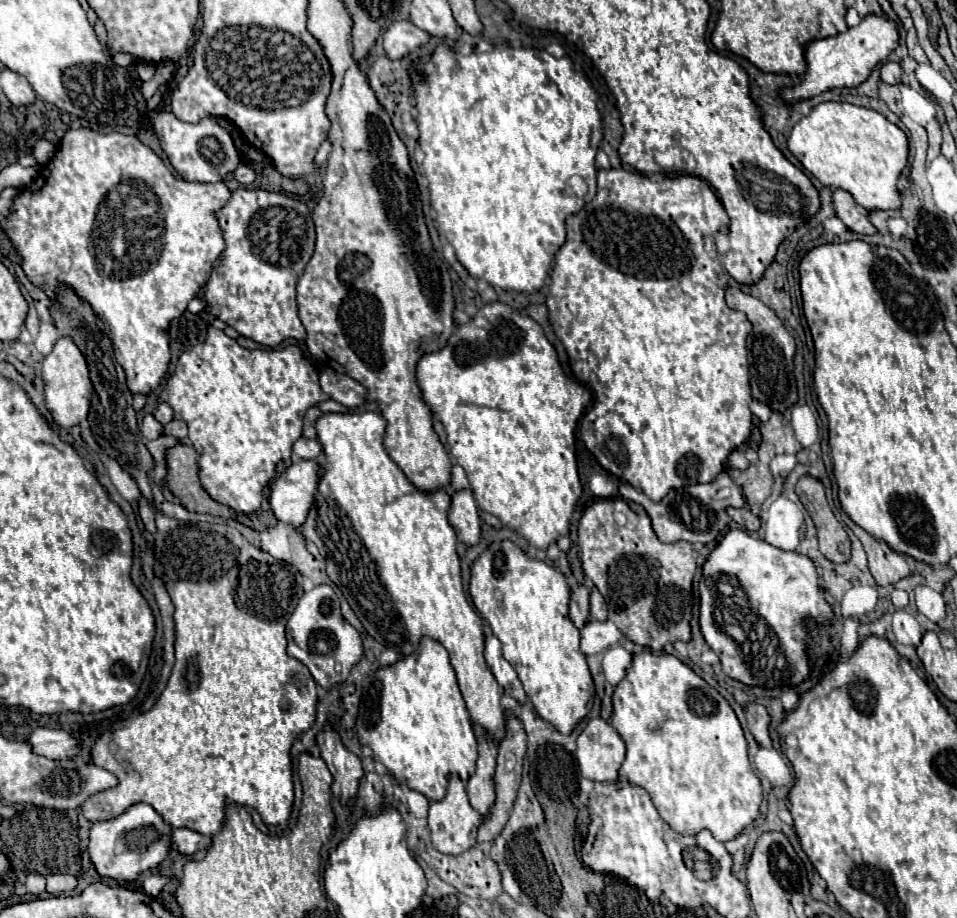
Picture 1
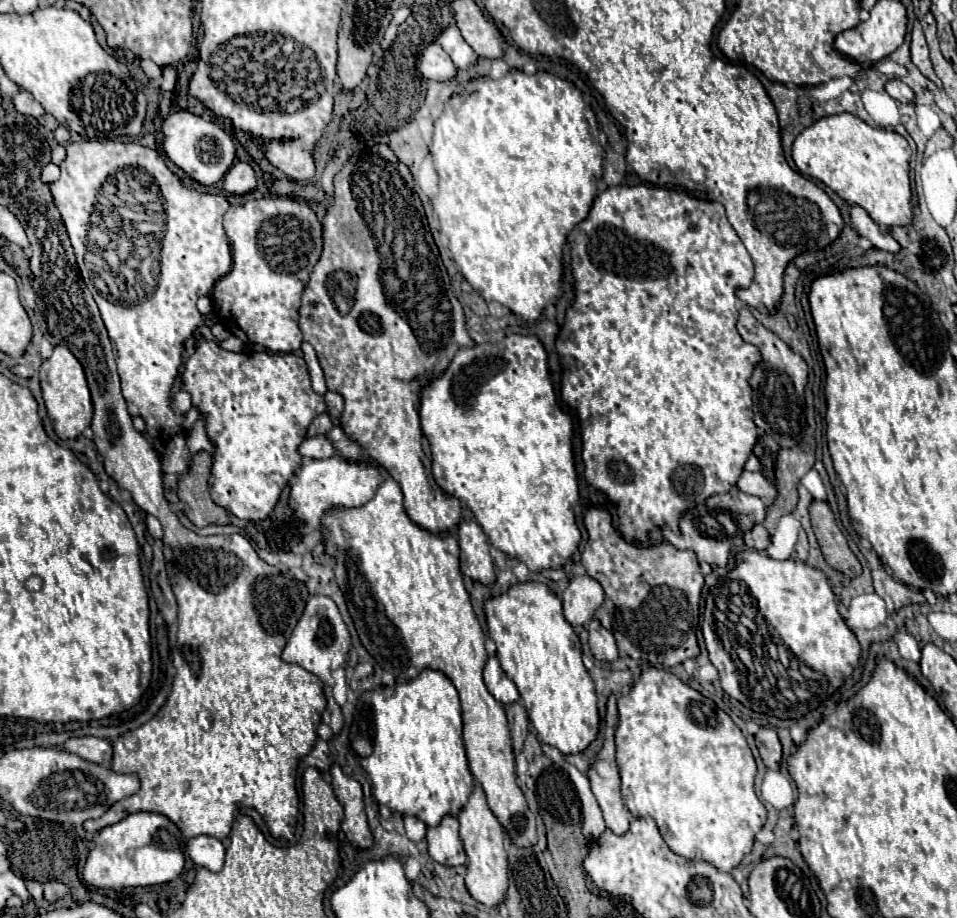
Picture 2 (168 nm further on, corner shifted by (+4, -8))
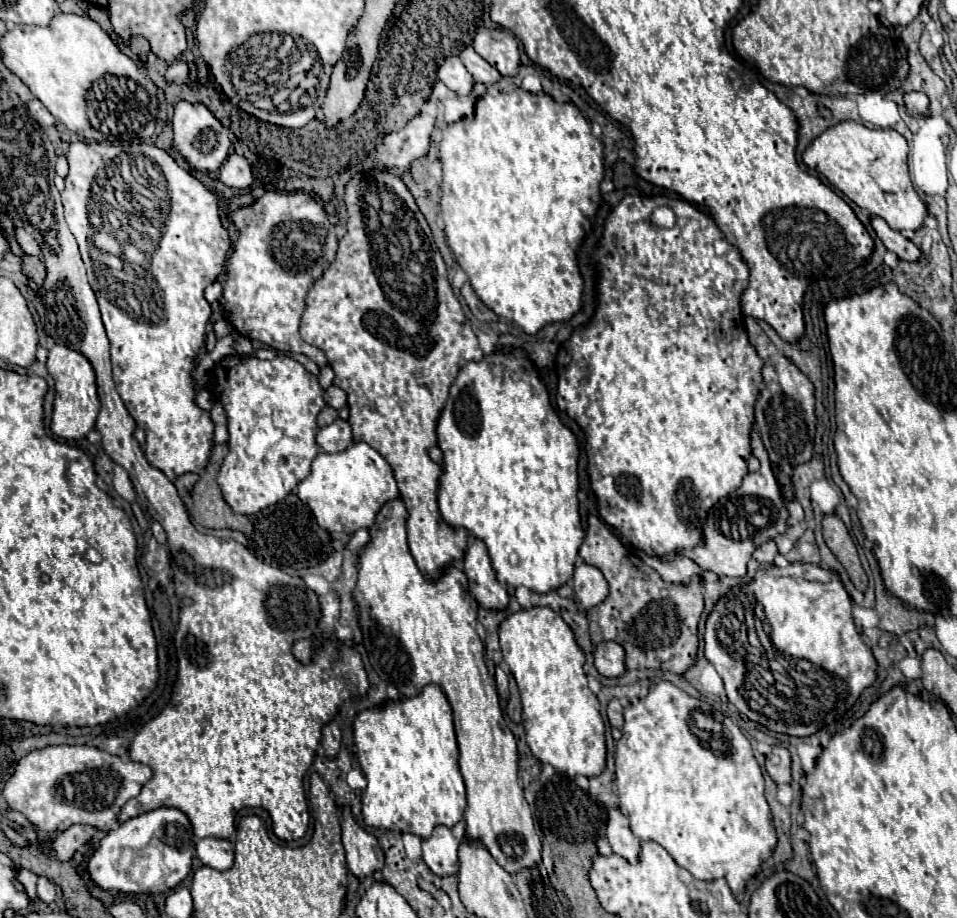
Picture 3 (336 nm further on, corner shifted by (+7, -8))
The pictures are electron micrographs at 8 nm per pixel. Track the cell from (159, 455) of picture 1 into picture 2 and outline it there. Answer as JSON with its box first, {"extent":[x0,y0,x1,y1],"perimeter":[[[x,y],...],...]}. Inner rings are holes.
{"extent":[186,419,214,453],"perimeter":[[[198,419],[196,425],[190,429],[190,433],[186,433],[186,447],[188,447],[190,453],[198,453],[198,451],[208,451],[208,453],[212,453],[212,451],[214,451],[212,443],[210,443],[208,437],[206,437],[202,419]]]}

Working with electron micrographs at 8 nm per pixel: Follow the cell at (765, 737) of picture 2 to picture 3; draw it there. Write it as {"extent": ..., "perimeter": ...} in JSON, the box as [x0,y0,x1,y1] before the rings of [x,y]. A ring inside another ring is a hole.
{"extent":[767,747,791,785],"perimeter":[[[773,747],[773,753],[767,757],[767,773],[775,783],[789,785],[791,783],[791,757],[783,747]]]}

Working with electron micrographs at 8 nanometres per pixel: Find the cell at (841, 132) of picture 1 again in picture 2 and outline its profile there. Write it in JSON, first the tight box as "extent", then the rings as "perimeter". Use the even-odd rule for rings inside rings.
{"extent":[792,113,910,227],"perimeter":[[[852,113],[830,115],[818,119],[796,137],[792,159],[802,175],[824,183],[846,203],[860,205],[878,225],[896,227],[910,223],[910,145],[902,135],[870,127]]]}

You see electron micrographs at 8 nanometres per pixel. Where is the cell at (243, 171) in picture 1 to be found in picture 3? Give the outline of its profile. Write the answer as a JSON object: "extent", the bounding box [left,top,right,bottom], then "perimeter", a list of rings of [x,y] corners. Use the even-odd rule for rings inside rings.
{"extent":[219,153,253,189],"perimeter":[[[231,153],[219,169],[219,181],[223,181],[233,189],[247,189],[253,181],[253,173],[245,157]]]}

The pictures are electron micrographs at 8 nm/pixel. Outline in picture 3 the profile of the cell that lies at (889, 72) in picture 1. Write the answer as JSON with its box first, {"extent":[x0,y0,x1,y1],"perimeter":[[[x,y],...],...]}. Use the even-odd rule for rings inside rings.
{"extent":[903,93,929,117],"perimeter":[[[905,93],[903,97],[907,113],[911,117],[925,117],[929,115],[929,97],[925,93]]]}

